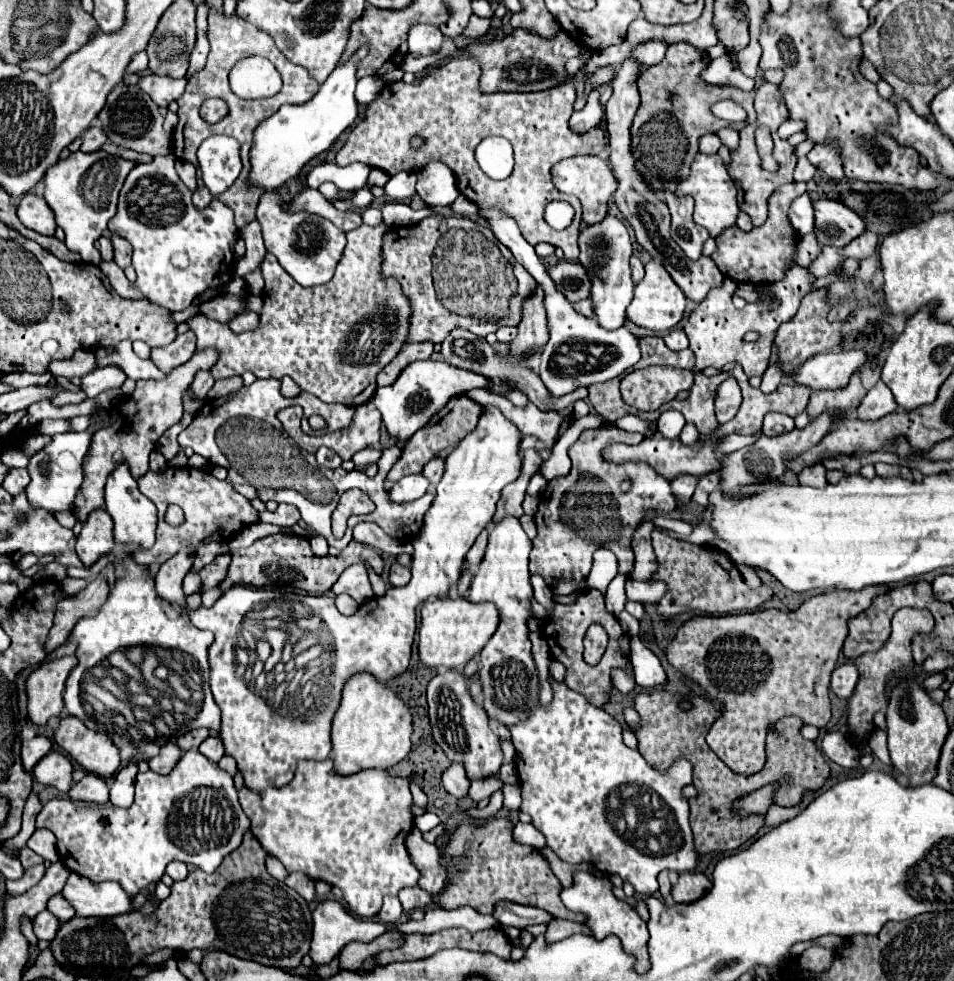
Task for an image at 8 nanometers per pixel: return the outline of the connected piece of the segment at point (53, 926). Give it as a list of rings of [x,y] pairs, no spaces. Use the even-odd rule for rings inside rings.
[[[43,910],[37,914],[37,918],[33,920],[33,932],[39,940],[47,940],[51,942],[51,938],[55,938],[55,932],[59,928],[59,920],[49,912],[49,910]]]

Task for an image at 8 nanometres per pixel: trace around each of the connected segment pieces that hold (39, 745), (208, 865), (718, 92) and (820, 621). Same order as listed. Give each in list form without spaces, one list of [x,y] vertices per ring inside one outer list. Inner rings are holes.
[[[35,736],[33,740],[23,742],[21,746],[21,760],[23,760],[23,768],[31,774],[33,766],[51,750],[51,740],[47,736]]]
[[[189,750],[181,756],[177,766],[167,776],[155,774],[153,770],[137,774],[137,792],[131,808],[77,808],[69,798],[55,798],[49,800],[37,814],[37,828],[53,830],[53,834],[57,836],[59,856],[69,870],[93,882],[115,880],[129,896],[137,896],[143,888],[159,880],[165,874],[165,866],[173,860],[181,860],[205,872],[215,872],[221,860],[241,844],[241,836],[249,830],[249,818],[241,810],[233,778],[201,752]]]
[[[679,42],[667,48],[667,56],[661,64],[649,66],[641,72],[637,86],[641,94],[639,110],[635,112],[633,126],[631,126],[631,154],[635,158],[635,170],[643,178],[645,184],[651,186],[651,190],[669,190],[677,188],[679,180],[685,180],[689,176],[691,162],[695,160],[695,154],[699,152],[699,138],[705,134],[717,134],[721,128],[735,128],[741,130],[725,120],[719,120],[713,116],[711,106],[719,100],[733,100],[737,102],[745,112],[747,120],[743,126],[755,122],[755,110],[753,110],[753,94],[747,94],[743,90],[735,88],[717,88],[709,86],[699,78],[699,72],[717,56],[725,54],[723,44],[713,46],[713,50],[699,52],[691,44]]]
[[[869,586],[859,592],[831,588],[825,594],[813,596],[801,604],[795,612],[783,612],[777,608],[727,616],[693,616],[687,620],[667,644],[667,660],[681,674],[699,684],[705,694],[719,704],[721,716],[713,722],[707,734],[709,748],[737,774],[755,774],[765,762],[765,738],[767,728],[775,726],[781,718],[797,716],[805,724],[823,728],[831,718],[829,702],[829,678],[837,666],[837,658],[847,638],[847,618],[867,610],[871,600],[889,592],[889,586]]]

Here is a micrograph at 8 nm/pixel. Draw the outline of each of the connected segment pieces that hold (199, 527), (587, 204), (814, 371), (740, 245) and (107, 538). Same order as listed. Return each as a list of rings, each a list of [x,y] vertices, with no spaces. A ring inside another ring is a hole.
[[[167,468],[161,472],[149,470],[147,474],[139,476],[139,490],[157,506],[159,522],[157,522],[157,540],[151,550],[139,550],[129,558],[137,564],[163,564],[173,558],[181,548],[199,548],[209,542],[231,542],[245,526],[259,522],[259,512],[253,508],[251,500],[241,496],[229,480],[217,480],[209,470],[197,468]],[[169,504],[177,504],[183,514],[185,522],[181,526],[169,526],[165,522],[165,510]]]
[[[573,156],[557,162],[553,166],[553,184],[559,192],[579,198],[583,206],[583,222],[589,226],[603,222],[603,218],[607,216],[607,202],[617,190],[617,180],[611,168],[599,156]]]
[[[837,350],[817,354],[793,374],[793,382],[813,390],[845,388],[849,378],[867,362],[865,350]]]
[[[791,182],[787,186],[781,186],[775,190],[768,202],[769,218],[763,226],[753,228],[749,232],[739,230],[737,226],[725,228],[717,236],[717,252],[711,256],[717,264],[717,268],[723,272],[725,278],[731,278],[735,282],[753,282],[753,284],[767,284],[769,280],[783,280],[787,270],[793,268],[793,258],[797,252],[799,236],[788,219],[788,211],[791,202],[805,192],[805,184]]]
[[[105,508],[93,510],[83,524],[75,546],[81,562],[85,562],[85,566],[91,566],[99,556],[111,552],[113,548],[113,520],[109,518],[109,512]]]

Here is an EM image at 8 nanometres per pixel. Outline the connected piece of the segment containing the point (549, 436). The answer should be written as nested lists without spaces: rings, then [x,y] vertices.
[[[483,388],[475,390],[475,394],[469,396],[475,396],[477,402],[481,402],[481,406],[497,406],[521,430],[521,434],[537,436],[545,447],[552,449],[555,434],[563,420],[559,412],[541,412],[533,404],[527,404],[527,408],[517,408],[507,398],[491,394]]]

